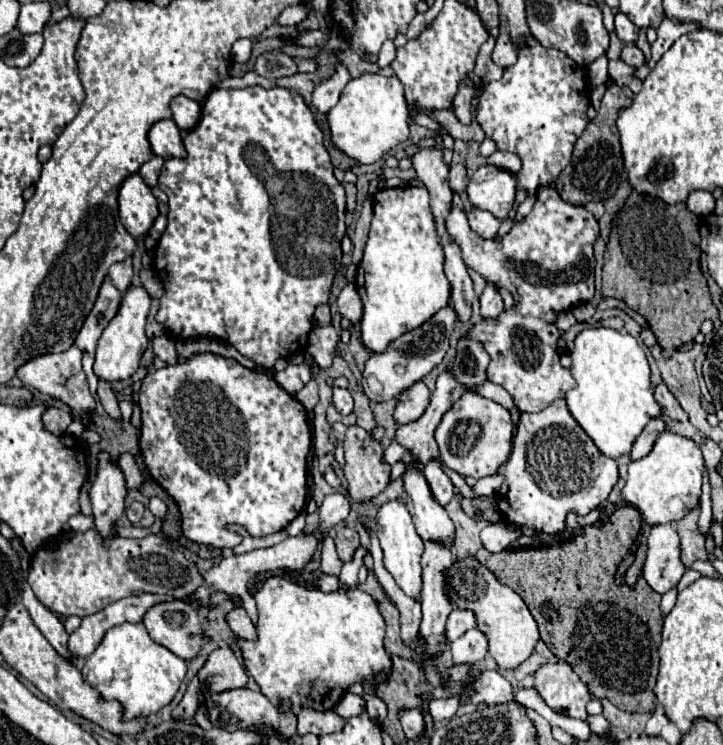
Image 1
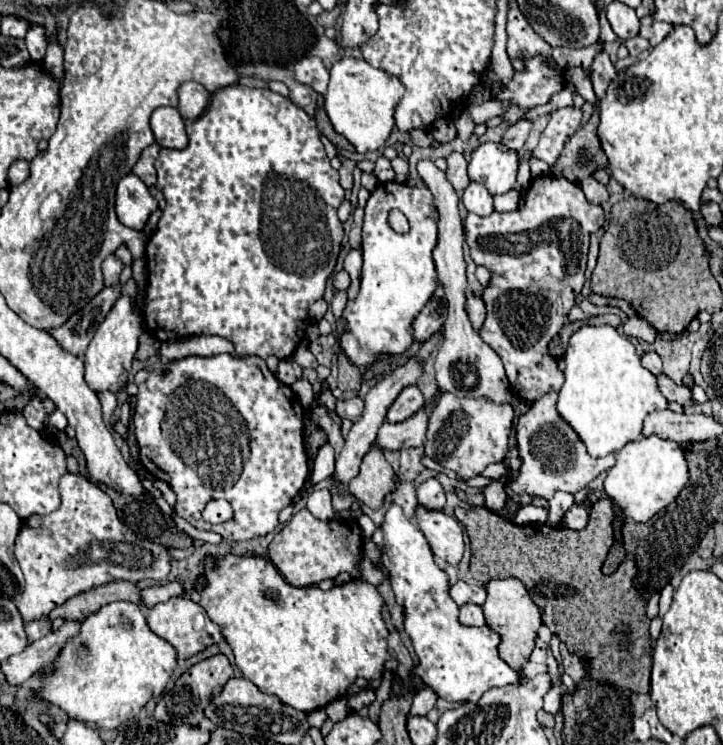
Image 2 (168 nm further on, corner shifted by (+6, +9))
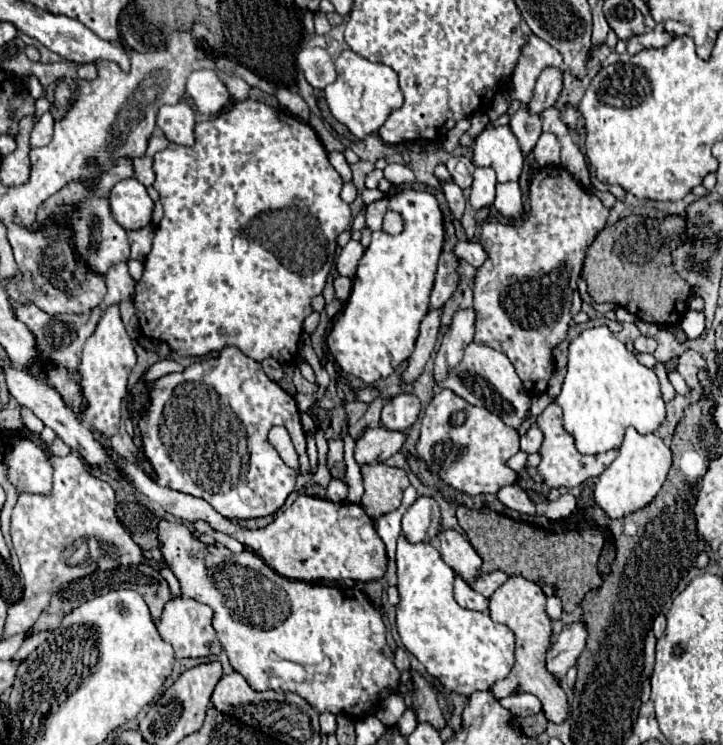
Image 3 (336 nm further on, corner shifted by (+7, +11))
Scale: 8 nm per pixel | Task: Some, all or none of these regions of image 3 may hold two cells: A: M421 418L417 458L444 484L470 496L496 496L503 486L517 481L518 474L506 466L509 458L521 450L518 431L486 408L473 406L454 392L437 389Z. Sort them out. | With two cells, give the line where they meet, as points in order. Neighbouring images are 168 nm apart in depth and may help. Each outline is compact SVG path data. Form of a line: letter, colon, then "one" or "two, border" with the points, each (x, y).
A: one

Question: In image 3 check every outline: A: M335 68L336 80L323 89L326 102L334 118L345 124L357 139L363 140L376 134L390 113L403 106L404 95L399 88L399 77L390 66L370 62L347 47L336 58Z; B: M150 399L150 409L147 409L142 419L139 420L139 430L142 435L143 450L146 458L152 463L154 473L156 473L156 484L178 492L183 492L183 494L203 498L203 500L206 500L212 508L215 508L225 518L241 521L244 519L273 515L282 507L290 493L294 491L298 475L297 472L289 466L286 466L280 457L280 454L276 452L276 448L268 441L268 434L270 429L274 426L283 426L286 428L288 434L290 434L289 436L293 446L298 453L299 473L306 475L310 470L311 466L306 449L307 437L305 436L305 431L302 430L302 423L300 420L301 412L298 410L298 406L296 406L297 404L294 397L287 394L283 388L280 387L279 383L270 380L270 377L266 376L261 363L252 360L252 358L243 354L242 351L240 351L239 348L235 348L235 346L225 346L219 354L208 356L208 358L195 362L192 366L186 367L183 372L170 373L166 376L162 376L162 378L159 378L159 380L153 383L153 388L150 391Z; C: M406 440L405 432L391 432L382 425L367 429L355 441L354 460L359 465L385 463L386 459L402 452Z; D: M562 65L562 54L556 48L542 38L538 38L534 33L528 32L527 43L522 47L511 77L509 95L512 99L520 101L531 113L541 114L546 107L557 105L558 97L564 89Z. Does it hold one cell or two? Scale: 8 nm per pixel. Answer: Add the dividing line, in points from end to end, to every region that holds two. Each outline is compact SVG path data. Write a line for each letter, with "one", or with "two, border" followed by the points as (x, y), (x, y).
A: one
B: one
C: one
D: two, border (561, 66), (547, 66), (539, 74), (533, 87), (532, 96), (526, 106)

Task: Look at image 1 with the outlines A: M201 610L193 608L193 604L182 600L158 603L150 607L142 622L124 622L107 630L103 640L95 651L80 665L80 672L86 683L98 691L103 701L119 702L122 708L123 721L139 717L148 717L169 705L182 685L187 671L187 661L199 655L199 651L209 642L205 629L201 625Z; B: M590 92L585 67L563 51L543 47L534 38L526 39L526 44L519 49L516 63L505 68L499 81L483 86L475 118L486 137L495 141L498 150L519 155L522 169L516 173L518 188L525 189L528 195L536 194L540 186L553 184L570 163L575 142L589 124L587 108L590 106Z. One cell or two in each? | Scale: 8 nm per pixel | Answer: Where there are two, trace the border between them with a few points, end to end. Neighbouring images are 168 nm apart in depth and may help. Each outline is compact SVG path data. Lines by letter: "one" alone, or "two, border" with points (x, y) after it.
A: two, border (142, 622), (148, 634), (156, 642), (162, 644), (186, 661)
B: one

